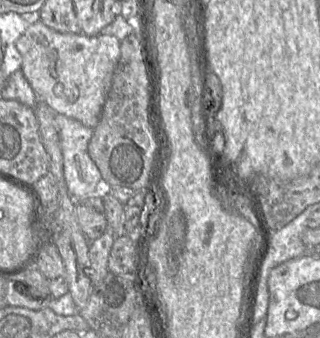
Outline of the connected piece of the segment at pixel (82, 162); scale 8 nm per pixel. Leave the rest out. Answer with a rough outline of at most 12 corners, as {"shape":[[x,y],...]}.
{"shape":[[54,113],[70,196],[93,196],[101,174],[93,130]]}

